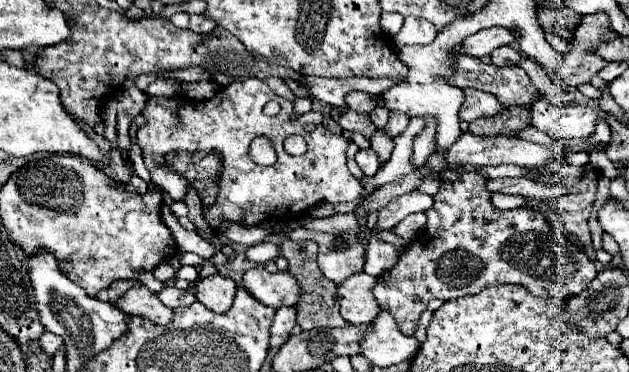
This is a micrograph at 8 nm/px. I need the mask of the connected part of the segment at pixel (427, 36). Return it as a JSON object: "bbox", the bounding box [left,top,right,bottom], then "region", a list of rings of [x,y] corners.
{"bbox":[395,16,437,44],"region":[[[407,16],[403,28],[395,36],[399,44],[431,44],[437,36],[437,30],[431,22],[415,16]]]}

